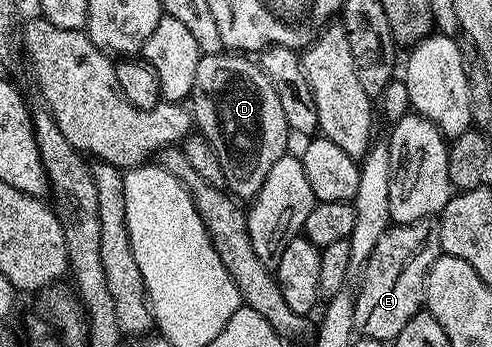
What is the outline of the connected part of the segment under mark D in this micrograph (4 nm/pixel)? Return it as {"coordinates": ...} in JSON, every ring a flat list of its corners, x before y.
{"coordinates":[[236,51,205,53,194,71,190,112,195,128,212,144,224,172,224,185,233,198,251,199,258,195,270,167,285,156,290,138,286,115,274,83,251,56]]}

